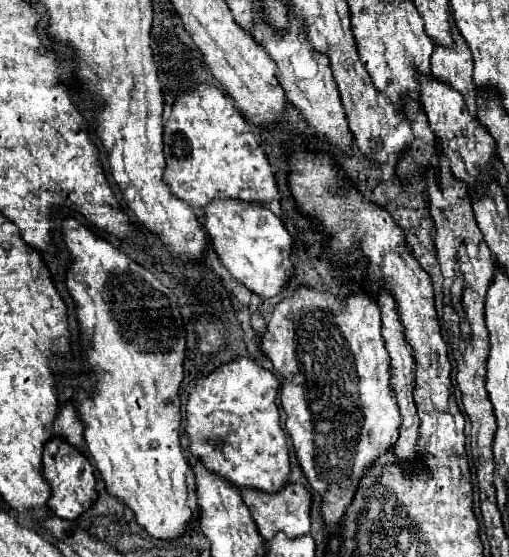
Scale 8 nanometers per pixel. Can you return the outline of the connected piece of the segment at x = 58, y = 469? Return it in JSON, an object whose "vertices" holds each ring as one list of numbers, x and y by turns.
{"vertices":[[55,436,43,452,43,476,47,478,51,486,51,498,49,508,55,516,63,520,75,520,79,518,87,508,91,508,97,500,97,478,95,468,91,466,89,458,85,458,83,452,79,452,75,446,71,446,65,438]]}

